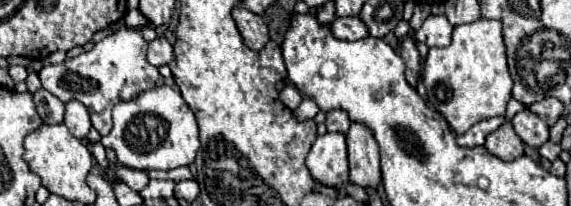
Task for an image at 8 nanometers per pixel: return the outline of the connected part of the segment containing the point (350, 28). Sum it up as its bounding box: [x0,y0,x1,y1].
[331,17,369,41]

